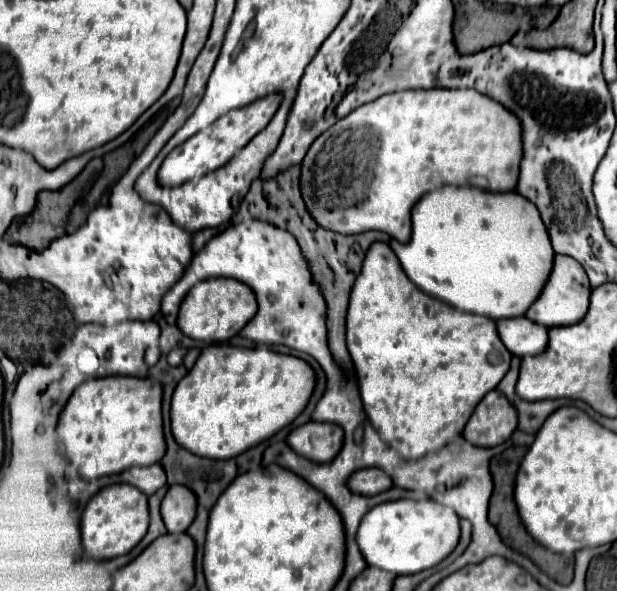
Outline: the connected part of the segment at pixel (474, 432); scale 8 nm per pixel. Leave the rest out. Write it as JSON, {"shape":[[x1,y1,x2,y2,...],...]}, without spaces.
{"shape":[[491,390,475,408,469,418,463,438,473,446,491,448,509,440,513,430,517,428,517,412,513,406,501,396,501,392]]}

